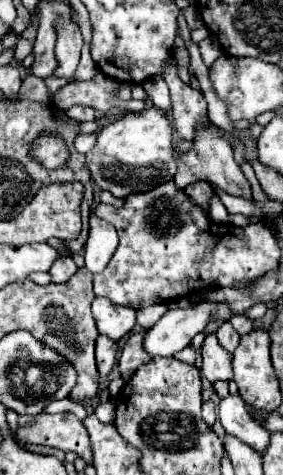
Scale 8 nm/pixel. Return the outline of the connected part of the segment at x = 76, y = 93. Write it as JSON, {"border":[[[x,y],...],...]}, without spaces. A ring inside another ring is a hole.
{"border":[[[98,73],[94,79],[84,83],[68,83],[54,95],[54,103],[58,109],[68,111],[72,105],[86,105],[100,113],[106,113],[110,109],[122,109],[130,112],[139,112],[145,108],[143,100],[131,99],[122,101],[116,97],[116,91],[120,87],[120,81],[114,81],[106,77],[104,73]]]}

